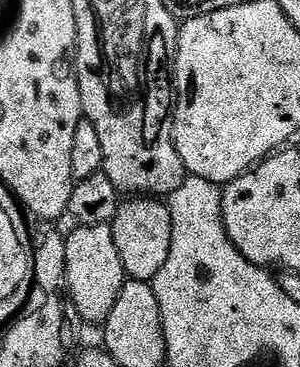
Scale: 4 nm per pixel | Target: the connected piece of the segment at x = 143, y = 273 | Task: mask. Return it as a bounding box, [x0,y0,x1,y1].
[111,196,171,283]

